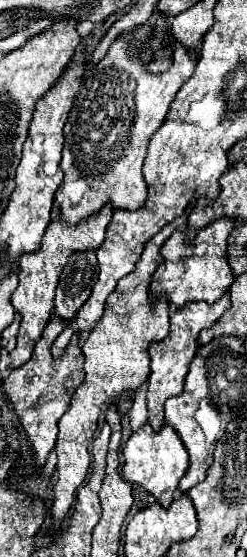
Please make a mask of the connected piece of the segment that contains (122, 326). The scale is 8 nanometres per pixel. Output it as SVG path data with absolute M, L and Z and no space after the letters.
M187 213L179 219L175 219L173 223L169 223L167 227L163 227L145 245L143 255L137 261L137 269L117 283L115 291L105 301L105 311L103 311L103 317L99 319L99 323L95 325L95 333L91 333L87 337L87 341L83 343L81 351L85 355L85 381L73 393L69 411L65 411L65 415L59 419L59 425L57 425L59 427L59 437L57 437L57 445L55 445L57 481L51 485L51 493L53 493L51 533L59 531L63 519L67 517L67 513L73 505L77 487L87 477L89 443L97 431L101 407L105 403L107 405L117 403L121 395L137 395L137 391L143 387L143 383L149 377L147 347L151 343L163 341L169 335L169 313L167 313L169 305L167 305L167 301L161 299L161 301L157 301L157 305L151 305L147 295L149 295L151 275L155 273L159 259L161 259L161 253L159 253L161 245L165 243L165 239L171 237L171 233L177 227L185 225L185 221L187 221Z

